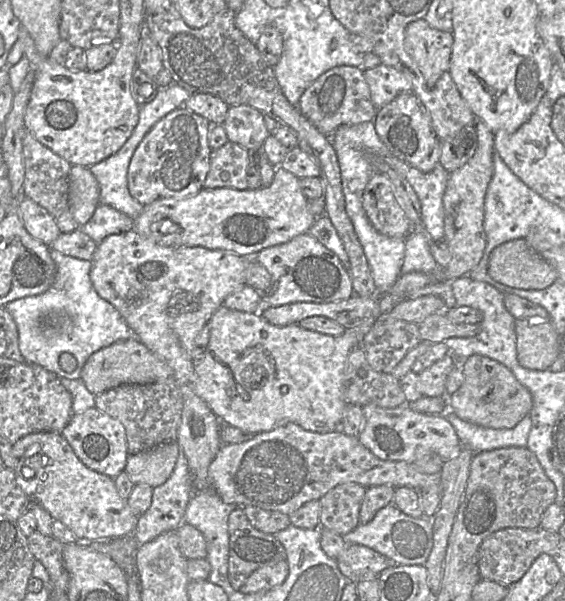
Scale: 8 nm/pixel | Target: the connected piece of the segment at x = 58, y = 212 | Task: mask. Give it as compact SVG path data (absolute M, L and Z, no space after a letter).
M24 127L22 142L24 163L23 197L33 200L46 209L54 218L61 233L75 231L80 226L75 221L69 207L68 190L71 164L38 141L26 127Z

